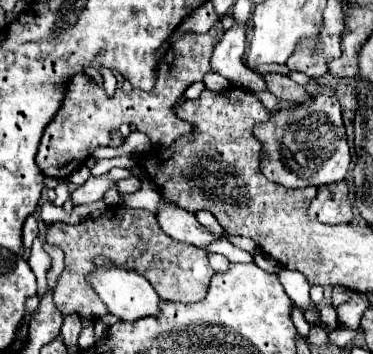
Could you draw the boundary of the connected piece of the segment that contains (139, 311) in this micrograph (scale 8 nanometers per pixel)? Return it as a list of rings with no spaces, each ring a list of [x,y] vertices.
[[[96,258],[96,266],[98,266],[98,270],[92,276],[88,276],[88,280],[94,286],[94,290],[100,294],[100,298],[106,304],[110,314],[114,314],[116,318],[120,318],[124,322],[136,322],[144,316],[160,318],[160,296],[156,294],[156,290],[152,290],[152,286],[146,282],[146,278],[142,278],[134,270],[114,268],[106,258]]]

